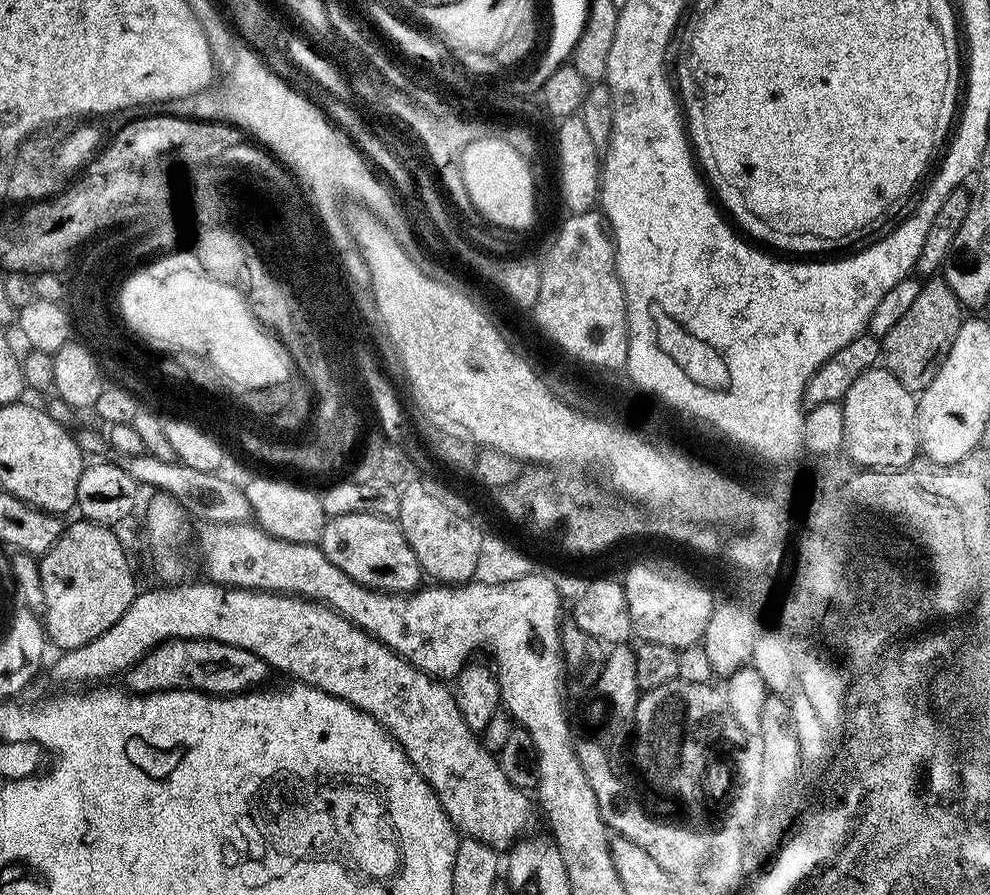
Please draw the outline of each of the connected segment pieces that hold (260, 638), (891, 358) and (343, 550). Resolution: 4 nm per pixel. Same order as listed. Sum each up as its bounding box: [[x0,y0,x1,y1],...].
[[52,582,534,850],[882,274,964,394],[318,512,421,594]]

